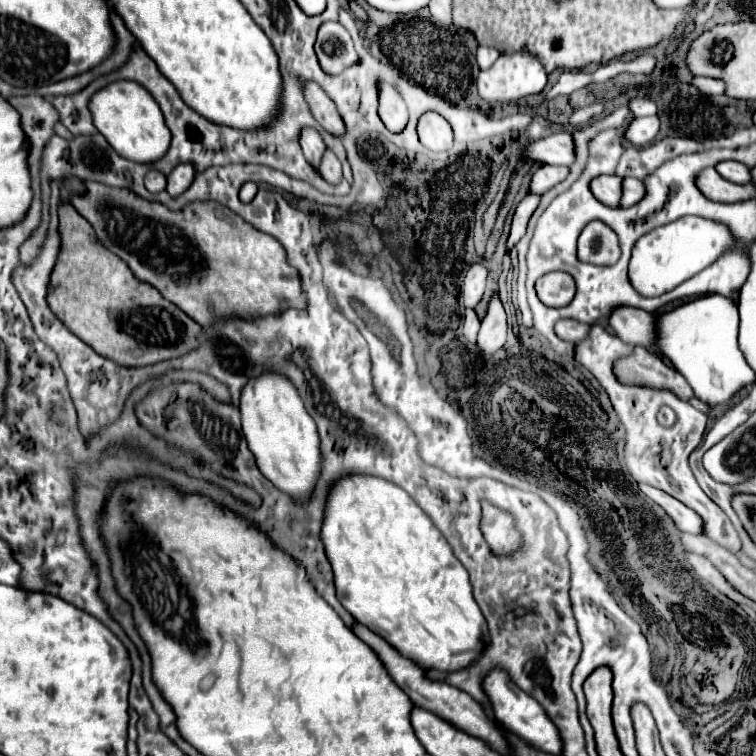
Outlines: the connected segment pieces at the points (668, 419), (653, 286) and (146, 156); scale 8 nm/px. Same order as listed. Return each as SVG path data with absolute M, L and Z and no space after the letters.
M662 407L662 409L658 411L658 423L660 423L662 427L672 427L672 425L676 423L676 413L674 413L670 407Z
M680 217L638 239L630 259L630 281L638 293L646 297L658 297L710 267L736 245L738 239L728 225L704 217Z
M116 81L110 83L108 87L100 89L92 101L90 101L90 111L94 117L96 129L106 137L106 141L114 147L114 151L134 163L154 163L162 159L172 141L172 133L166 127L164 115L154 101L154 97L138 83L134 81Z

